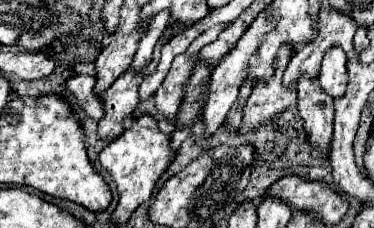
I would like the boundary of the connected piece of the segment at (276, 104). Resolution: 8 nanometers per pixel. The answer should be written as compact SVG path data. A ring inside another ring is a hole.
M282 45L276 63L274 63L274 75L268 81L260 81L246 107L244 107L244 119L240 125L240 133L248 133L264 123L268 123L272 117L278 117L280 111L284 111L290 105L298 103L296 87L284 87L282 85L282 73L288 67L288 61L294 57L296 49L292 45Z

